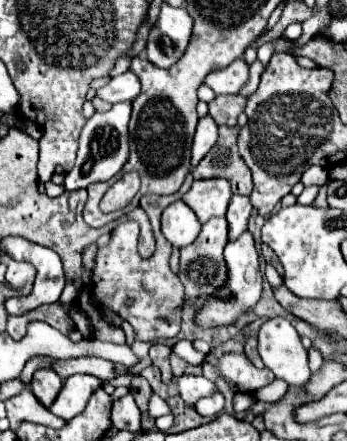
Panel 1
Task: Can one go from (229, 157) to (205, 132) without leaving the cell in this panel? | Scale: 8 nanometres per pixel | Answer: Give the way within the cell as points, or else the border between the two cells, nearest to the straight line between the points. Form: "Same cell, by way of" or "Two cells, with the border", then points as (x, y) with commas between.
Two cells, with the border (192, 167), (198, 165), (208, 154), (208, 151), (216, 144), (216, 141), (218, 141), (219, 126)

